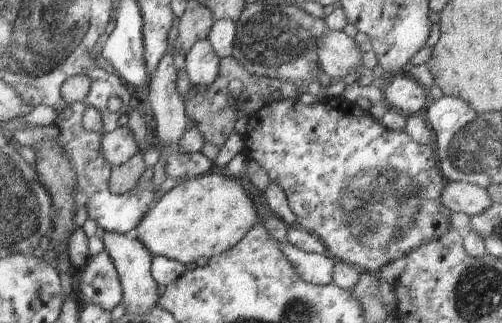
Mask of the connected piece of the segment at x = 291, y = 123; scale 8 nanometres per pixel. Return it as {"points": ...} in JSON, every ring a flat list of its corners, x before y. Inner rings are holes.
{"points":[[342,96,326,97,321,101,314,102,314,105,304,105,298,99,272,100,261,107,252,117,249,117,243,142,243,154,246,159,262,166,262,169,265,169,269,175,270,181,284,190,288,205,296,215,296,225,312,232,318,239,321,239,334,261,342,260,362,272,378,275,378,272,387,263,406,257,412,250,434,238,441,238,452,227,450,224,450,214,452,212,444,205,441,198,446,179,441,174,433,144,420,145,416,143,405,132,405,128,386,129,377,119,373,118,370,111,363,110,357,103,349,102]]}

